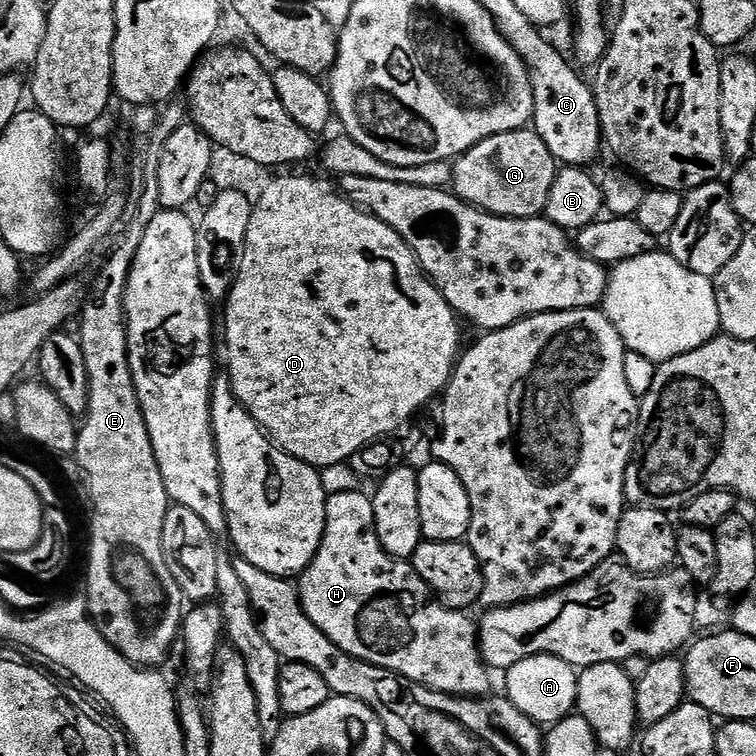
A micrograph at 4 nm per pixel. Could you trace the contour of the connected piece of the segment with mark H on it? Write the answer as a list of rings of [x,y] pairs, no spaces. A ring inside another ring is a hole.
[[[357,490],[329,496],[326,518],[328,525],[324,528],[320,549],[298,580],[300,604],[310,622],[314,622],[314,626],[318,626],[318,630],[322,630],[322,634],[326,634],[326,638],[334,641],[344,652],[375,668],[395,672],[413,684],[422,684],[448,696],[476,698],[487,693],[484,691],[488,688],[490,672],[480,655],[477,625],[468,614],[446,608],[439,602],[420,605],[404,601],[404,596],[425,595],[426,585],[409,561],[393,560],[386,550],[382,550],[374,530],[374,506],[369,493]]]

